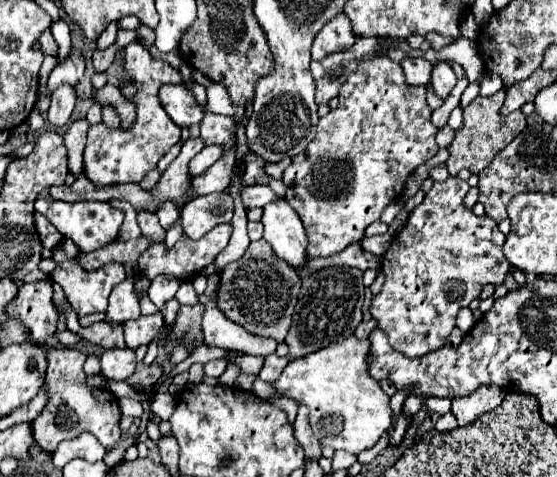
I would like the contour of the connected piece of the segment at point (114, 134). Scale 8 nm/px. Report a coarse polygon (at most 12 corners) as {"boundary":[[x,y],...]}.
{"boundary":[[139,42],[125,48],[137,86],[131,130],[89,128],[83,174],[139,182],[181,138],[157,102],[179,70]]}

